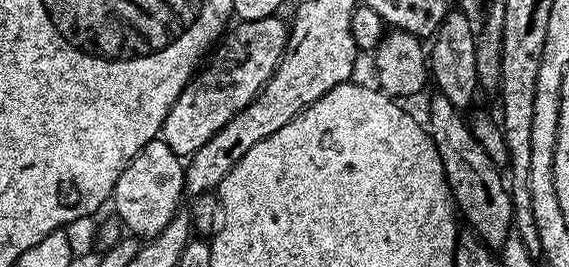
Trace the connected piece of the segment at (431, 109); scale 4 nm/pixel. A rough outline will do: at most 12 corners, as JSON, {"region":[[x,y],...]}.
{"region":[[439,96],[426,129],[479,238],[513,233],[509,183],[465,115]]}

